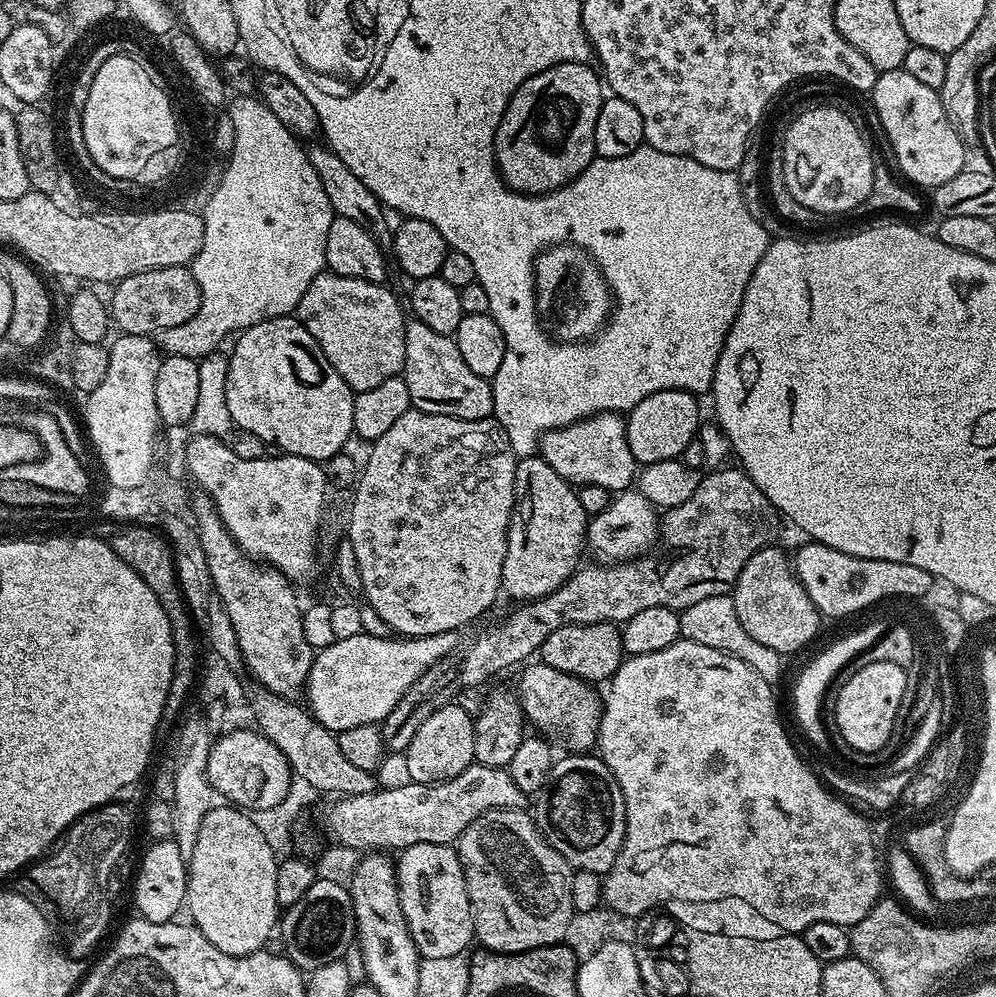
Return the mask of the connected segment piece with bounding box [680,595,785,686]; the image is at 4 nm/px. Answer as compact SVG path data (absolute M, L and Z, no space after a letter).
M731 595L705 598L703 602L694 602L694 606L683 609L680 612L680 634L685 640L702 642L702 646L714 646L714 650L742 658L750 670L755 670L770 685L779 685L779 680L784 676L785 657L778 650L770 650L770 646L762 646L762 642L746 634L742 622L738 622Z

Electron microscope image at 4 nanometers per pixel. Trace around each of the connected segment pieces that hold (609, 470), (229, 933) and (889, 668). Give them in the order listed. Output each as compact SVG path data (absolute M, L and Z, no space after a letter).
M599 412L570 426L545 432L538 441L538 454L569 484L602 486L610 494L631 489L638 472L634 454L630 454L628 425L619 412Z
M235 806L212 807L206 814L206 818L202 818L202 830L198 830L198 842L194 842L194 850L192 855L187 857L188 865L188 895L186 897L186 912L189 912L191 923L199 930L202 935L210 941L218 950L222 950L222 954L230 954L231 956L249 956L251 952L259 952L265 947L264 944L268 939L273 939L274 929L278 924L278 907L275 900L275 874L278 863L278 856L272 850L270 844L263 837L262 830L256 825L255 819L247 811L241 810Z
M870 662L850 678L838 696L840 720L834 724L840 740L845 740L854 750L876 752L886 746L894 727L898 706L902 703L902 690L906 687L906 674L894 662Z

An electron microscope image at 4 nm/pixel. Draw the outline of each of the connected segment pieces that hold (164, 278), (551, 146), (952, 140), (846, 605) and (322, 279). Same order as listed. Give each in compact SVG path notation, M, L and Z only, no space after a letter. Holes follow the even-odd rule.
M191 267L159 268L142 274L128 276L111 289L110 316L126 335L152 336L157 330L170 326L182 326L194 314L198 314L200 291ZM113 291L113 292L112 292ZM156 328L156 329L155 329Z
M554 64L522 82L496 131L496 166L504 183L515 192L539 194L553 192L582 174L597 159L594 126L605 99L601 77L588 64Z
M898 67L877 75L870 99L872 108L888 135L888 144L896 155L896 164L901 172L899 175L909 185L920 190L931 190L942 186L942 182L950 182L954 174L965 171L965 141L961 140L954 126L950 126L950 118L946 118L946 110L942 110L937 89L923 85L911 74L906 74L903 67Z
M804 542L797 550L796 556L794 552L794 567L806 594L810 594L810 602L814 602L814 606L824 618L848 616L851 612L860 612L863 608L876 606L880 596L890 594L928 596L934 584L934 577L918 566L889 560L854 558L850 554L842 554L842 550L834 550L830 546L815 542Z
M327 270L320 272L318 278L314 278L314 282L310 282L310 286L306 286L306 294L302 294L302 302L295 310L295 315L298 317L300 324L314 338L314 342L318 342L318 346L322 350L322 354L326 354L326 358L330 362L330 366L334 366L334 370L338 370L338 374L352 388L353 393L365 392L366 390L374 390L374 386L379 386L380 383L386 382L386 378L391 376L401 375L404 371L404 359L406 358L406 308L400 305L400 300L394 293L384 284L375 284L374 282L366 282L362 278L350 278L342 274L334 274Z

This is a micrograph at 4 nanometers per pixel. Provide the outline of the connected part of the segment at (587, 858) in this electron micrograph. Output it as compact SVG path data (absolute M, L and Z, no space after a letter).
M564 754L561 760L559 757L539 800L539 830L566 863L576 870L601 874L610 871L626 834L626 806L614 774L610 774L599 755Z

